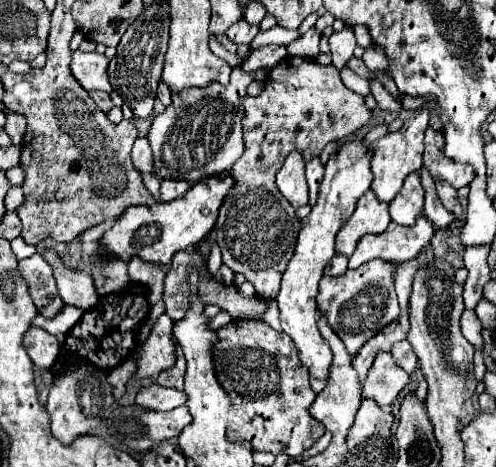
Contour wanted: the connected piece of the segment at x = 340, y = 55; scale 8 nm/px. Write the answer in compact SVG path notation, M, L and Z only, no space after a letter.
M350 27L332 33L330 35L330 53L332 53L332 65L339 71L342 67L346 67L348 59L354 57L354 49L356 49L356 39Z

